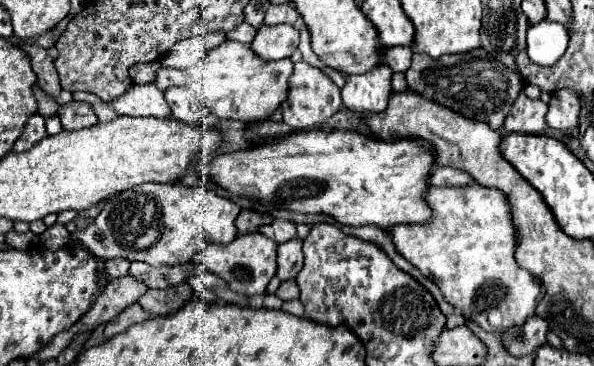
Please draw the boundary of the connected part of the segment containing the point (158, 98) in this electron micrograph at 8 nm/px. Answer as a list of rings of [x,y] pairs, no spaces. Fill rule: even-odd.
[[[154,83],[132,85],[116,101],[100,101],[92,93],[74,93],[76,101],[86,101],[94,107],[100,121],[110,121],[120,115],[130,117],[170,117],[170,107],[164,101],[164,93]]]

